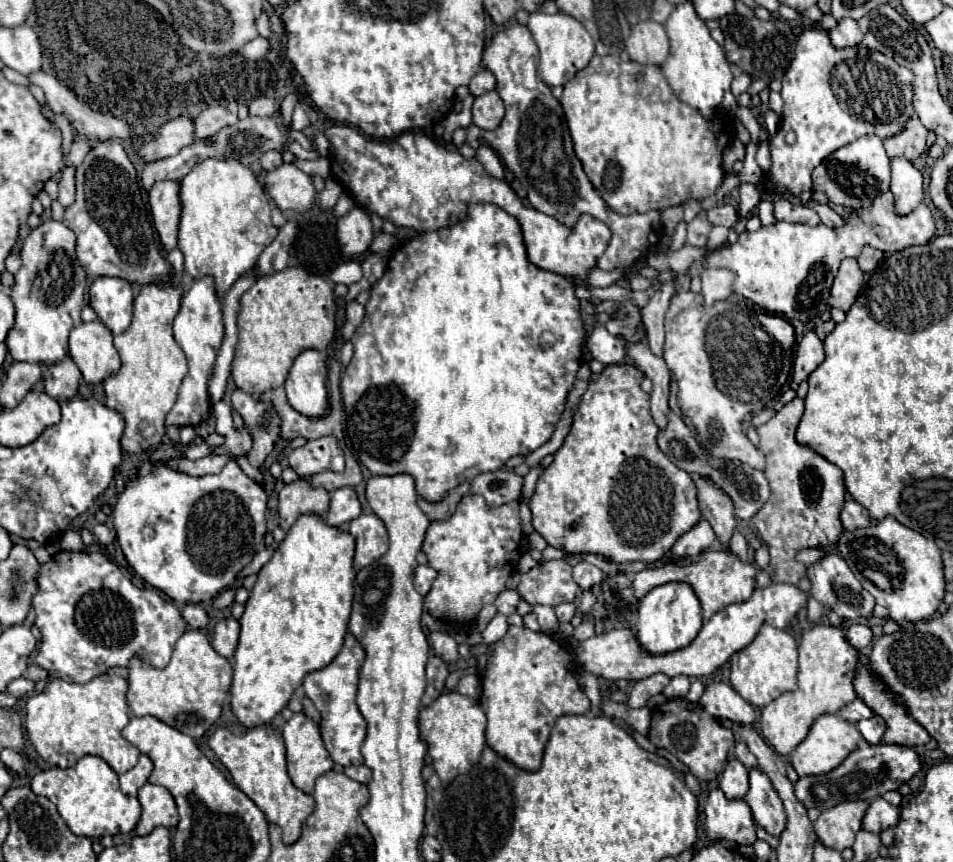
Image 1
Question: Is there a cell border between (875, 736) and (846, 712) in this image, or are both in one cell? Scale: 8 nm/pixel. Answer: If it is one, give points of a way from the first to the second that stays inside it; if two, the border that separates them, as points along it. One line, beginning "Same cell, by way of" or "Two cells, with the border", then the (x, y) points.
Two cells, with the border (855, 724), (860, 720), (873, 718), (875, 715)

